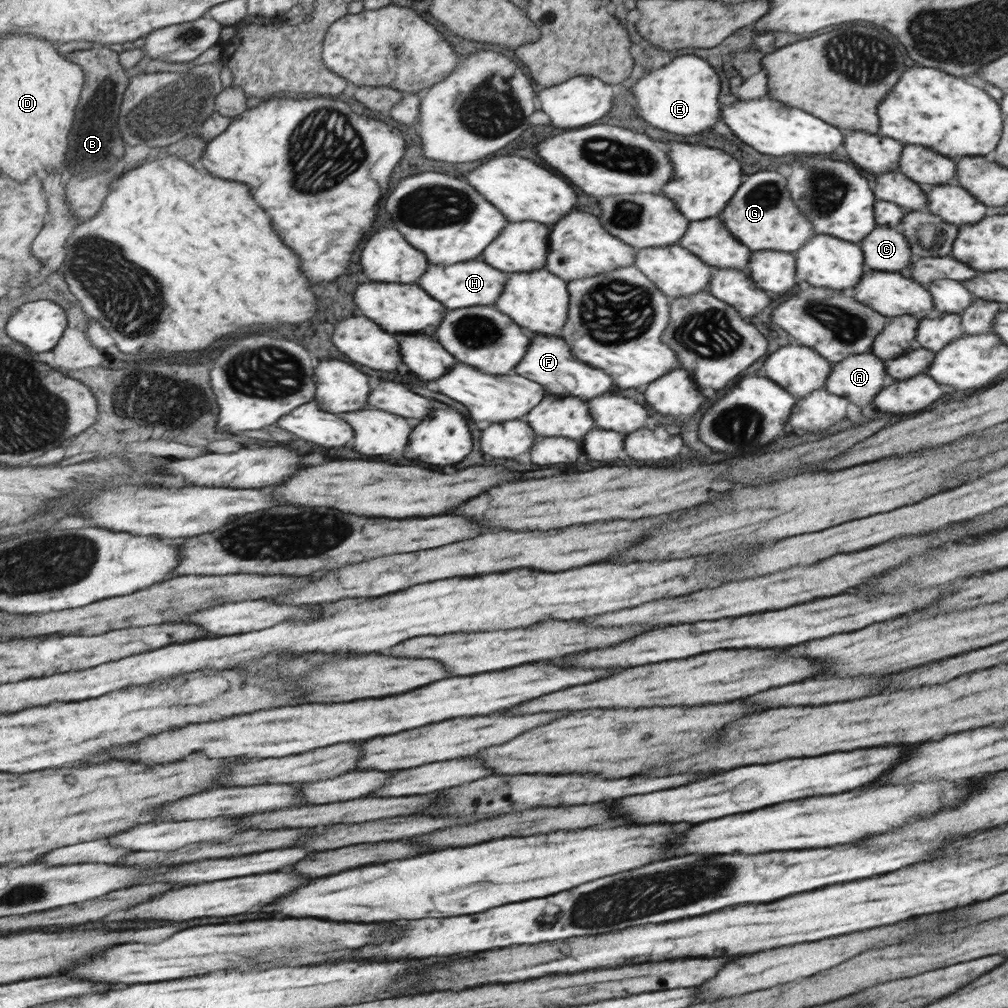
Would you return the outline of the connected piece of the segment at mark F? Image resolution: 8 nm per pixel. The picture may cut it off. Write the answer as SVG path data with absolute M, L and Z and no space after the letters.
M526 331L526 334L530 336L531 340L528 352L525 354L524 360L520 362L522 366L516 366L515 372L522 374L524 378L541 383L546 392L560 397L581 398L588 402L588 400L606 394L612 388L612 377L606 372L596 370L588 364L576 364L578 360L570 354L570 346L562 338L542 336L542 334L531 331Z

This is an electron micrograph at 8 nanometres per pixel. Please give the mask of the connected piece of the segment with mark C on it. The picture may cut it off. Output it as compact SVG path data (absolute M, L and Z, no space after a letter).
M879 226L861 242L866 265L874 270L907 273L915 257L908 239L900 230Z

